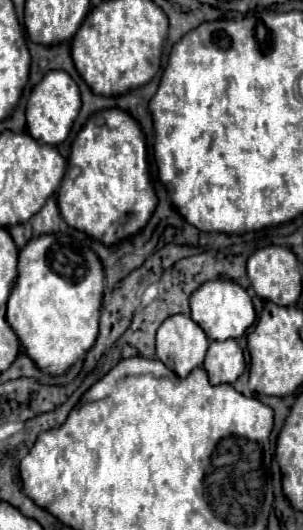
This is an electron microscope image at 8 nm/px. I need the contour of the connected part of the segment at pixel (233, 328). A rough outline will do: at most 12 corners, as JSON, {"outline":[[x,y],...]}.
{"outline":[[205,281],[191,319],[213,341],[239,339],[255,321],[247,291]]}

